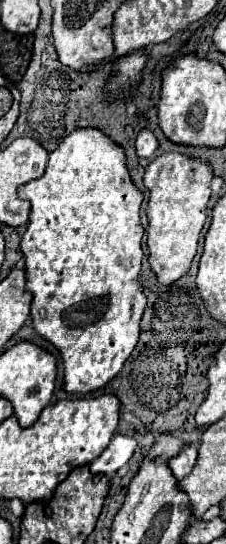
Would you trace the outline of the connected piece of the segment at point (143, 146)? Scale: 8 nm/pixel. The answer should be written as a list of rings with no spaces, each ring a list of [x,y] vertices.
[[[148,129],[140,131],[140,135],[136,137],[136,143],[134,145],[136,145],[136,155],[138,157],[144,157],[144,159],[148,159],[158,149],[158,141],[156,141],[154,133],[148,131]]]

